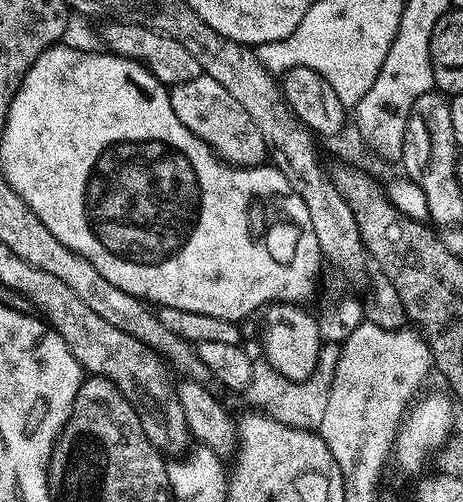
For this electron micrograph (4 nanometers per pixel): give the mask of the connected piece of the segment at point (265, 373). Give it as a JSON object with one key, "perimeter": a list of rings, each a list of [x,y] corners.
{"perimeter":[[[322,344],[317,366],[305,381],[292,381],[268,359],[254,360],[247,396],[256,410],[264,416],[275,418],[279,423],[290,425],[292,429],[320,430],[323,411],[327,411],[327,395],[331,395],[331,379],[335,379],[335,367],[339,363],[340,354],[340,344]]]}

